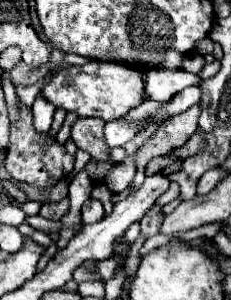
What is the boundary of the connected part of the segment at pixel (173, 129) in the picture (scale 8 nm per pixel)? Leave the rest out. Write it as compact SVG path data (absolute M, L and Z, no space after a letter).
M199 104L191 106L187 112L175 116L175 118L169 118L165 124L161 124L155 130L155 134L135 152L135 168L137 168L137 172L133 180L134 185L123 192L112 193L111 202L115 204L124 200L131 192L139 188L145 180L145 166L147 166L147 162L151 158L165 156L171 150L179 148L197 130L197 120L199 120Z

